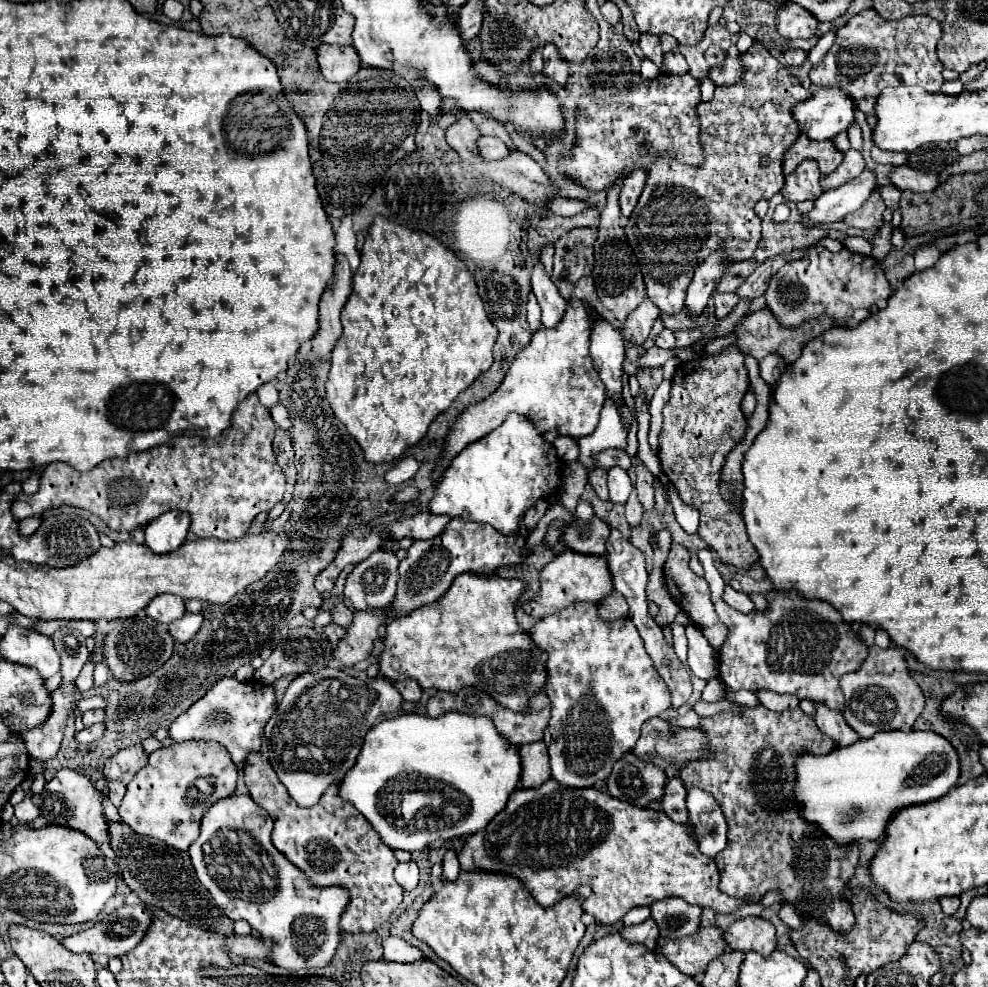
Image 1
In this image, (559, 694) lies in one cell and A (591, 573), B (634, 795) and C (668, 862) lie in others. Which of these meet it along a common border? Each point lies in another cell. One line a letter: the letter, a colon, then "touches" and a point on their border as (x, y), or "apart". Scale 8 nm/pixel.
A: touches (567, 607)
B: touches (615, 762)
C: touches (569, 786)

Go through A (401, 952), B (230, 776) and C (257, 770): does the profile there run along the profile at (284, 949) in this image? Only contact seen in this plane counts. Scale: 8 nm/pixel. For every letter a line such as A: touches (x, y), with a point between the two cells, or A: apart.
A: apart
B: touches (203, 815)
C: touches (297, 866)

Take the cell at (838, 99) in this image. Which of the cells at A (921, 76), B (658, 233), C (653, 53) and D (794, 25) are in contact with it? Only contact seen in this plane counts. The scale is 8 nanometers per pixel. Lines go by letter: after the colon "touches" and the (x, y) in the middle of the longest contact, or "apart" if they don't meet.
A: touches (831, 87)
B: touches (793, 113)
C: apart
D: apart

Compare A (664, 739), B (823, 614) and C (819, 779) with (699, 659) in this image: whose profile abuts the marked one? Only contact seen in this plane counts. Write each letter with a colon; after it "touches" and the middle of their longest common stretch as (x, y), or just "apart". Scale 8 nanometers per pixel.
A: apart
B: touches (718, 664)
C: apart

